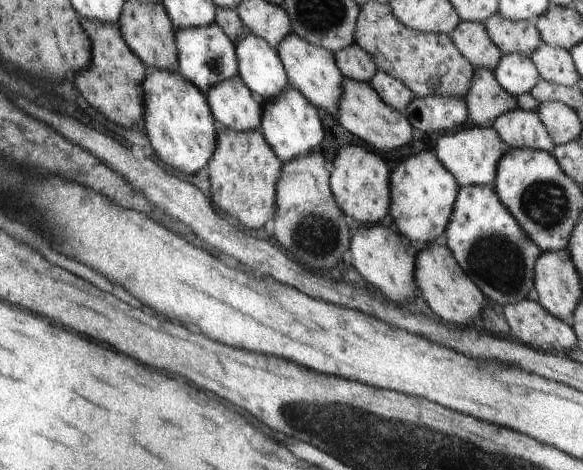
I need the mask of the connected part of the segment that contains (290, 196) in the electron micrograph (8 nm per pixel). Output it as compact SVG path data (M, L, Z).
M314 150L283 164L276 185L275 211L269 223L270 233L284 246L282 250L288 250L294 260L310 264L314 270L330 268L351 241L341 208L336 204L330 188L331 174L325 162L320 150Z

